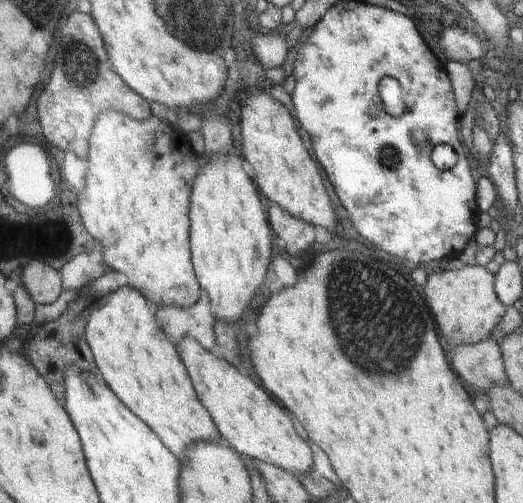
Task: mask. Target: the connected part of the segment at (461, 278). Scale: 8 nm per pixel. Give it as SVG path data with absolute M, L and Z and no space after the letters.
M465 266L453 271L445 270L441 274L431 274L424 286L431 311L435 313L435 321L439 323L439 331L453 347L470 346L493 339L493 333L506 315L506 305L498 298L494 288L494 275L485 266Z

